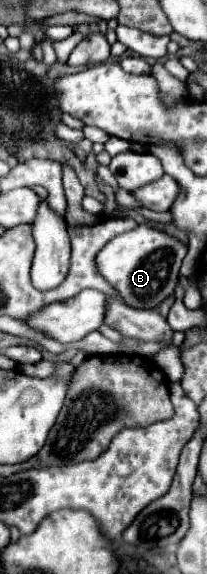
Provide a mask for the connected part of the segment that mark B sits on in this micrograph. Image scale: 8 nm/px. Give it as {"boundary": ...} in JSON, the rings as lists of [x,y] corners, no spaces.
{"boundary":[[[140,223],[134,231],[126,231],[108,241],[102,253],[98,253],[96,265],[98,273],[118,289],[118,295],[126,305],[136,309],[156,309],[174,293],[186,249],[188,247],[176,237]]]}

